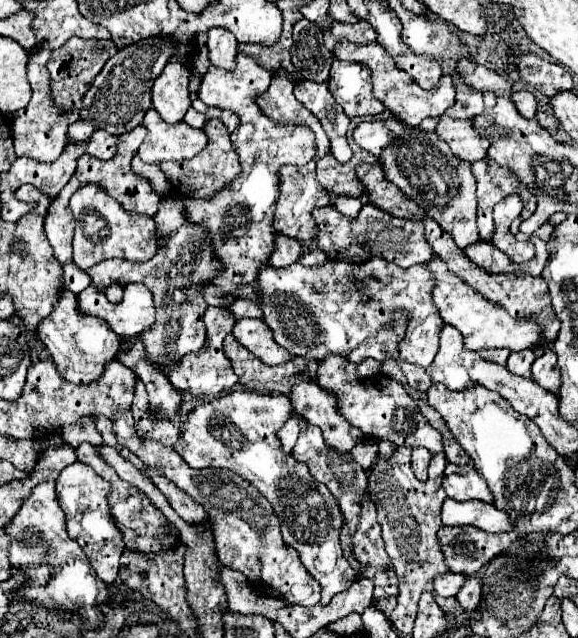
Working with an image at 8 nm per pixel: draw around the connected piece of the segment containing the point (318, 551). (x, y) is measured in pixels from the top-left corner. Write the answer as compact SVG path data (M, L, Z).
M232 391L226 397L214 399L210 403L202 403L190 411L188 417L182 421L180 441L174 445L174 449L194 469L224 467L224 469L238 473L240 477L250 481L272 503L276 515L282 521L282 537L284 537L286 545L294 547L300 553L304 567L322 587L320 603L328 605L330 599L336 593L346 591L358 579L358 575L350 567L350 563L344 559L344 553L340 547L342 511L340 511L334 495L326 489L324 483L318 483L310 475L310 471L304 463L298 463L292 455L286 455L276 437L276 431L288 421L290 411L292 411L292 405L286 395L260 395L254 391Z

